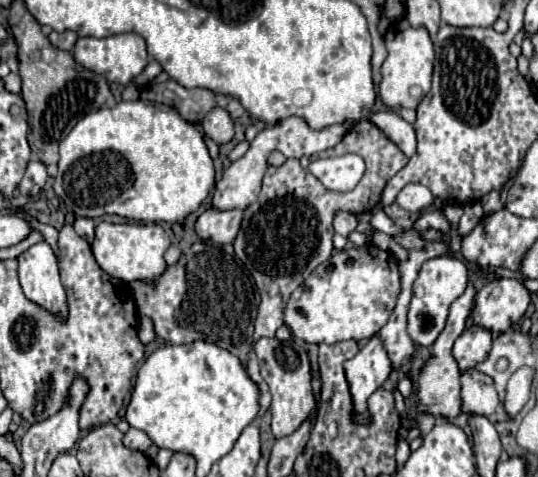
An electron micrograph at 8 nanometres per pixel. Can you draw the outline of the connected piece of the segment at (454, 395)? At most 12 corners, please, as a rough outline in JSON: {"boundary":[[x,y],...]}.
{"boundary":[[467,283],[417,377],[419,409],[453,421],[461,413],[451,357],[473,307]]}

